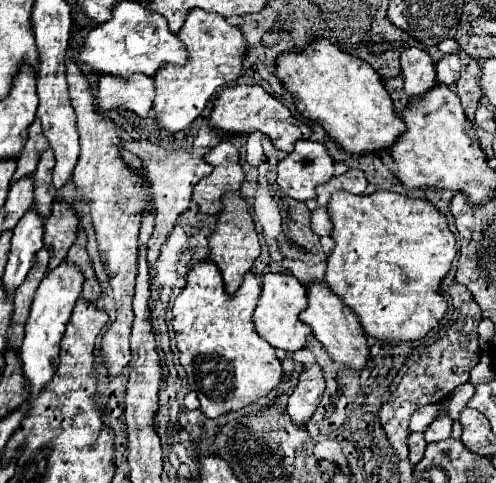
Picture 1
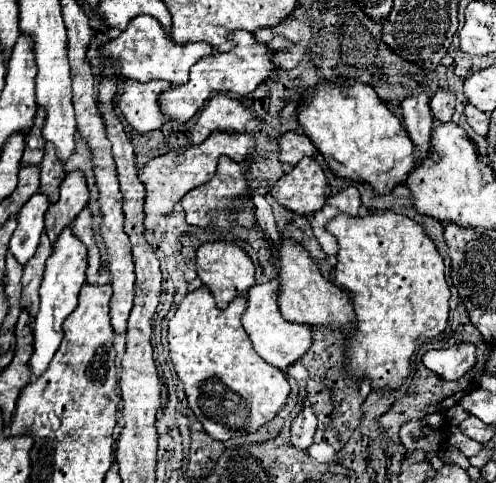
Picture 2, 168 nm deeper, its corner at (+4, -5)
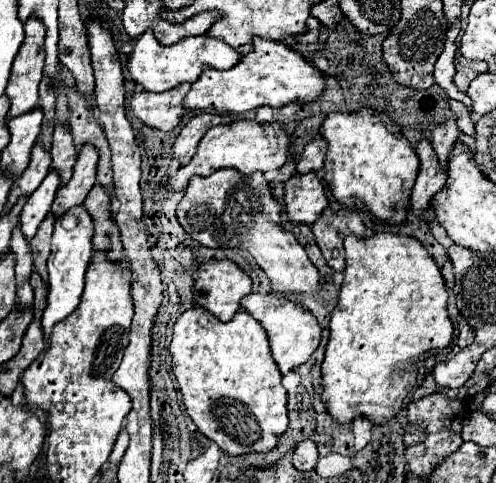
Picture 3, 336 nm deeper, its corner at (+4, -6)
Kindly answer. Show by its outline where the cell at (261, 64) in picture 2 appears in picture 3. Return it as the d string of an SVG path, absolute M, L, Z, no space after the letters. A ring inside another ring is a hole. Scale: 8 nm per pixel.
M252 39L254 51L246 53L236 67L228 71L212 71L212 67L204 67L200 79L196 79L184 97L184 107L194 109L214 109L214 111L230 111L244 113L262 105L282 107L294 101L310 103L324 91L322 73L308 63L302 55L292 51L284 43Z

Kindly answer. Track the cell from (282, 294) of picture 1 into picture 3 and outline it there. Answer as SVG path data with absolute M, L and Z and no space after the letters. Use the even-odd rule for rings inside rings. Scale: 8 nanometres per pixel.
M250 293L242 299L240 305L264 327L264 331L268 335L272 357L284 375L288 371L300 367L302 363L306 363L310 359L310 355L316 351L316 347L320 343L320 325L310 311L302 309L302 305L290 301L282 295L274 295L274 293Z

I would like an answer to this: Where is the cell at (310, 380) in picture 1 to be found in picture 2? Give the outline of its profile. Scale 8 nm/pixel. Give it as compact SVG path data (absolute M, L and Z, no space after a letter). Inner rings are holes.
M306 402L302 412L292 422L292 444L298 450L306 452L314 444L314 432L316 432L316 416Z

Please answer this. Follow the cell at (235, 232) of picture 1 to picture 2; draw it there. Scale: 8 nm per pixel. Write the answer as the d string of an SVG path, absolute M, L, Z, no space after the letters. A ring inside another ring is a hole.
M206 242L198 248L196 254L196 272L202 284L210 290L210 294L216 300L216 306L224 310L238 294L244 294L250 286L254 286L254 264L250 256L230 242Z

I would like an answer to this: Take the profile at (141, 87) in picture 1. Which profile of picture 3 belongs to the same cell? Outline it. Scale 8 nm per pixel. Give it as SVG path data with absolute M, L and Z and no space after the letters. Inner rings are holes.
M184 83L180 87L174 87L172 91L164 93L152 93L152 91L136 91L130 103L132 115L138 117L144 125L160 129L160 131L172 131L182 115L182 99L186 97L190 85Z

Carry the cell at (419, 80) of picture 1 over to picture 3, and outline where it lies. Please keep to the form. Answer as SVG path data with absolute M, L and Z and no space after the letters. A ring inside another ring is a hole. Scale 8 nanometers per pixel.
M420 139L416 145L416 153L420 159L420 169L418 169L418 179L412 189L412 211L422 217L424 211L428 211L428 203L434 197L436 191L440 191L446 183L446 173L442 171L438 157L432 149L430 139Z

